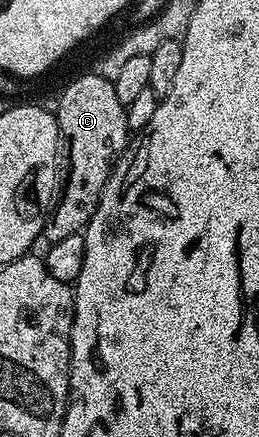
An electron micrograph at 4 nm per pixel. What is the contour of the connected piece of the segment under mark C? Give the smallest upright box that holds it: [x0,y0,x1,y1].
[42,70,130,244]

